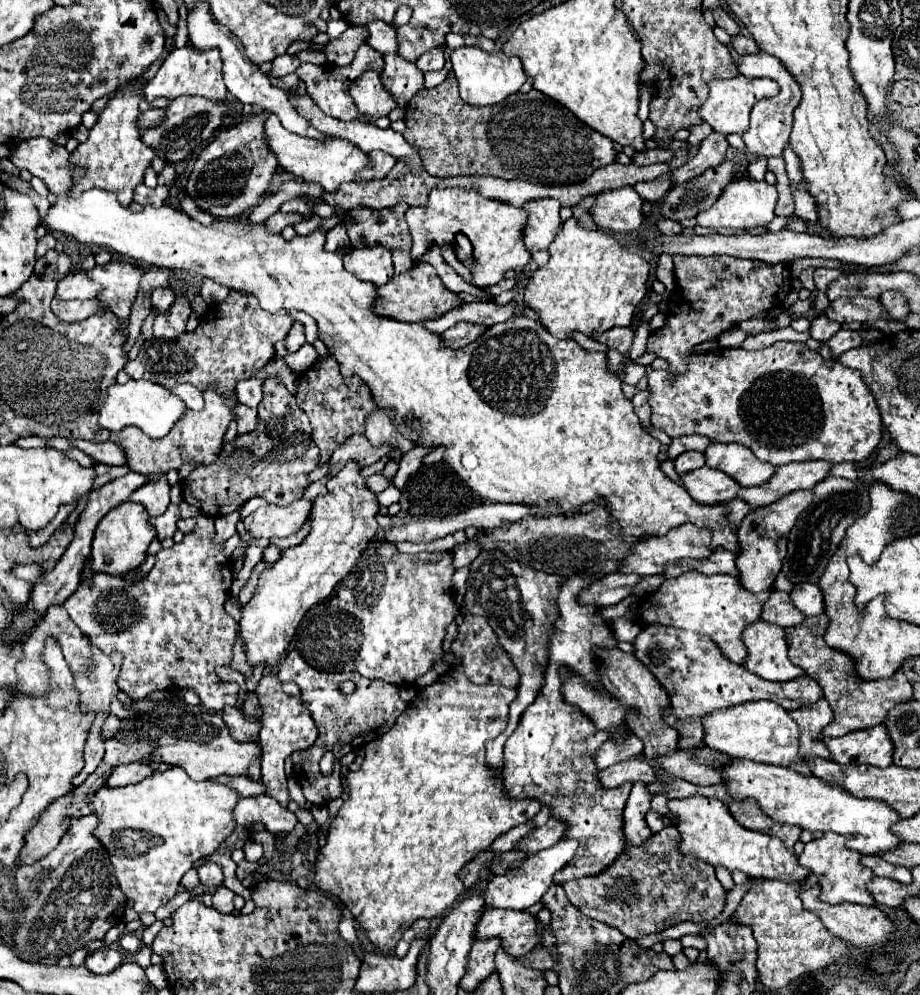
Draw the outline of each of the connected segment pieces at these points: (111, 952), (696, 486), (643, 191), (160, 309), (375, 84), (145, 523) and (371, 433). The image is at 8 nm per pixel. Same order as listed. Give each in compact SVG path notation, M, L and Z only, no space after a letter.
M104 947L104 949L98 949L94 953L90 953L86 957L86 963L84 963L90 971L94 973L112 973L116 971L120 965L122 965L122 953L118 949L112 949L112 947Z
M706 465L698 471L692 471L690 475L682 475L682 483L692 499L708 505L736 499L738 491L742 489L730 475L724 475L722 471L710 469Z
M664 173L664 175L660 175L658 179L652 179L652 181L636 183L634 189L636 189L636 193L638 193L644 201L658 201L658 199L662 199L662 197L668 193L668 189L672 189L670 173Z
M170 287L155 289L151 294L152 307L156 309L158 315L168 315L174 301L176 301L176 295Z
M366 71L362 77L350 83L348 93L354 99L358 111L368 115L370 123L374 123L378 117L384 117L398 107L390 91L386 91L386 87L382 85L378 71Z
M124 501L118 507L114 507L108 515L104 515L104 519L96 527L92 541L92 561L90 561L92 571L124 575L142 565L146 559L146 549L150 541L156 537L156 531L148 519L150 515L146 509L142 509L142 503L132 501Z
M376 407L374 413L370 413L366 417L366 431L364 433L370 439L370 443L374 443L374 445L390 443L392 447L400 447L402 451L414 449L416 443L410 441L408 437L404 437L390 419L392 417L390 417L388 407Z

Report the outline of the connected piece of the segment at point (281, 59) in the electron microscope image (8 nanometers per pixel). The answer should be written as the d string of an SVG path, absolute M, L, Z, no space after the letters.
M284 53L284 55L278 55L272 61L272 69L270 69L268 75L274 77L274 79L280 79L280 77L284 77L288 73L294 73L298 67L300 67L300 61L296 57L290 57L288 53Z

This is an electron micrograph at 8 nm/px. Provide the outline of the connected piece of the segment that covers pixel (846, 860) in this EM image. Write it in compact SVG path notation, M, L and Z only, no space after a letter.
M824 833L822 839L814 839L810 843L806 843L802 855L798 855L798 863L802 863L804 867L810 867L812 873L816 875L824 875L824 879L820 881L822 887L822 901L836 905L836 903L860 903L866 907L874 907L874 897L868 891L868 883L874 879L874 871L866 869L860 865L860 853L854 849L848 849L846 843L850 841L850 835L838 835L838 833Z

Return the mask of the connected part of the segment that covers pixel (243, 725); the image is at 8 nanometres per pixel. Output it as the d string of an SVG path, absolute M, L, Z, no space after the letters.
M232 705L232 707L224 707L222 709L222 719L230 729L230 735L234 735L234 739L238 741L250 741L254 735L258 735L258 731L262 729L262 723L250 715L246 715L240 707Z

